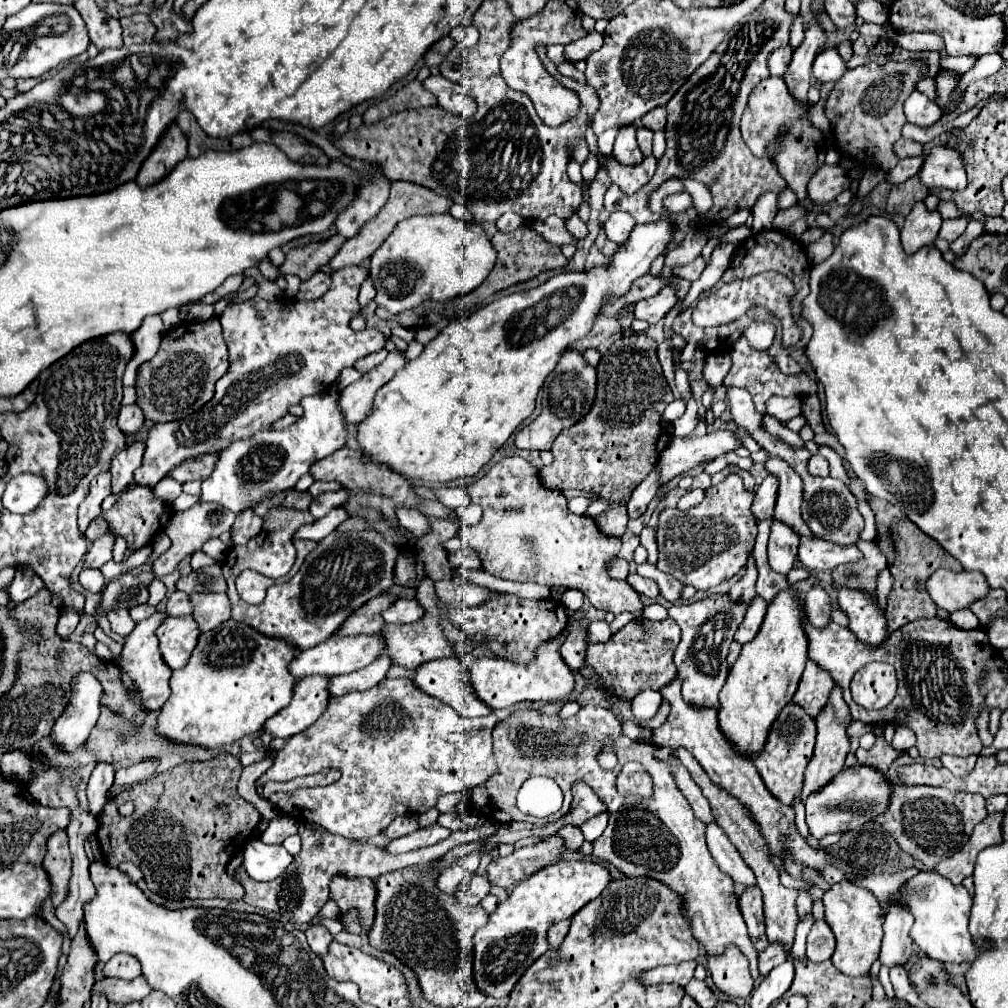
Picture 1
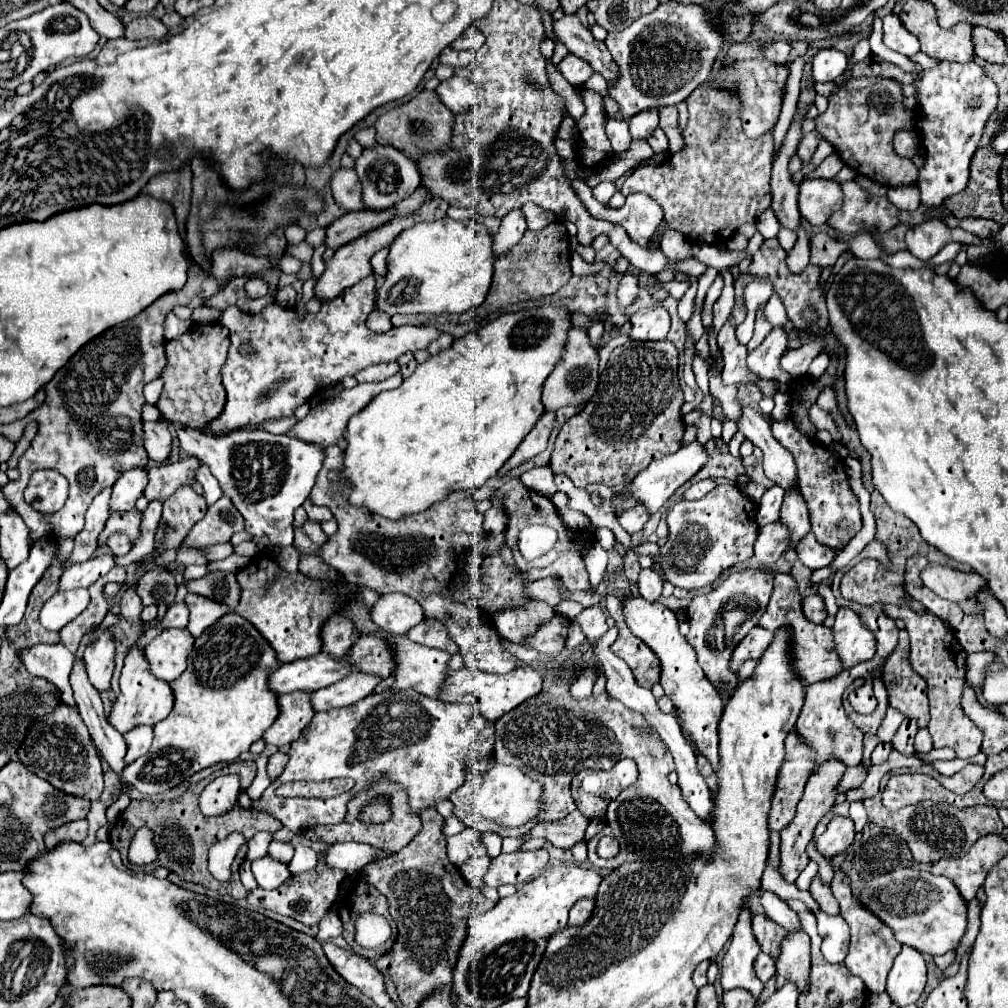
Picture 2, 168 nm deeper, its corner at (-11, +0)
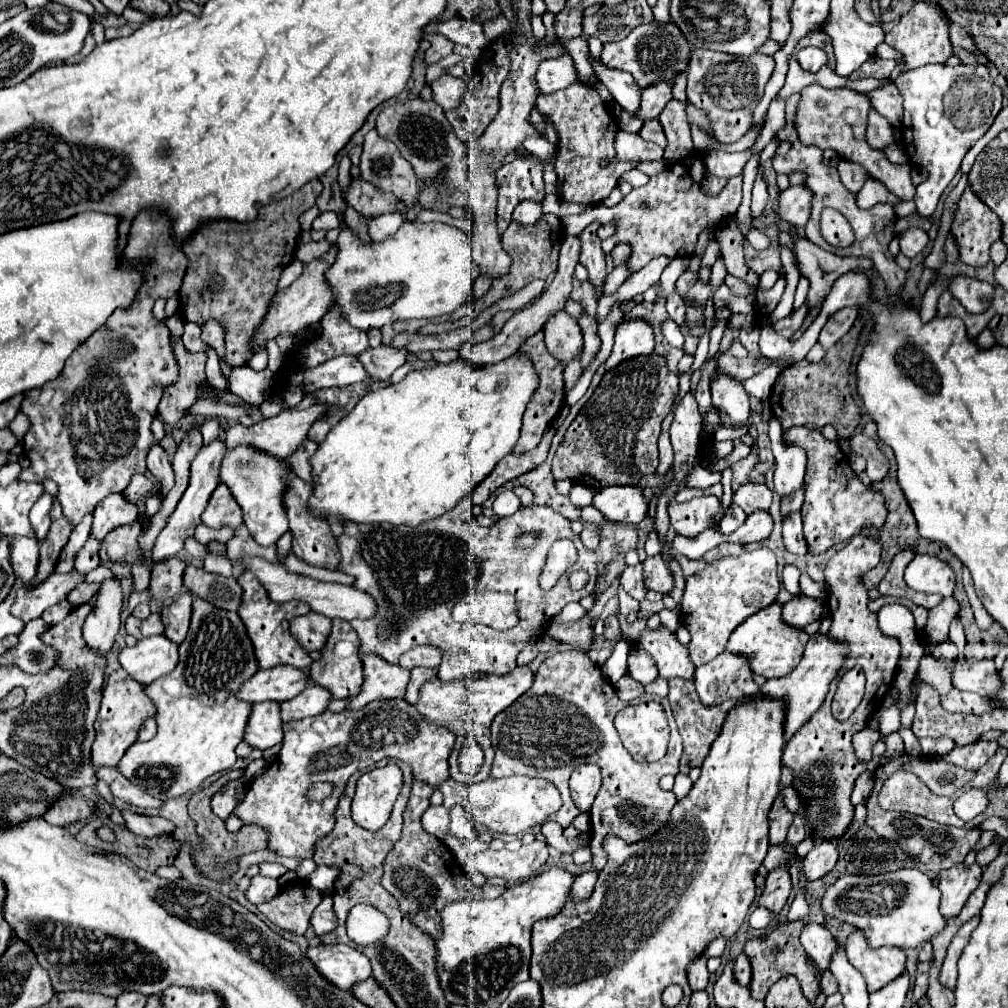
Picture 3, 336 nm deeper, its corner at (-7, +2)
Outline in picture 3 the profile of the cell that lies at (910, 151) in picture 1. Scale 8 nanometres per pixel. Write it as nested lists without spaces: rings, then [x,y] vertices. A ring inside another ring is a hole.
[[[872,111],[870,117],[868,117],[866,137],[868,137],[868,145],[870,145],[872,149],[880,149],[880,151],[882,151],[884,147],[896,143],[892,125],[890,125],[878,111]]]

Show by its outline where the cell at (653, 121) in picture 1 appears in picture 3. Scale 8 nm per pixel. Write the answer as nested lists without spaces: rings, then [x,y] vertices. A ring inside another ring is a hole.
[[[670,101],[664,111],[660,113],[660,123],[664,127],[668,145],[666,145],[666,153],[664,159],[668,163],[674,163],[686,155],[692,153],[694,145],[692,145],[692,137],[690,137],[690,125],[686,121],[686,103],[680,101]]]

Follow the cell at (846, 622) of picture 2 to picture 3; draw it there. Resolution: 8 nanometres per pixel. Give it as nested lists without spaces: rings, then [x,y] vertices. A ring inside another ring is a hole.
[[[814,633],[814,635],[810,635],[810,641],[804,649],[804,661],[800,661],[800,665],[792,673],[788,673],[788,677],[768,679],[764,683],[762,695],[782,697],[788,701],[788,707],[786,707],[788,713],[786,713],[786,723],[784,723],[786,739],[790,739],[792,733],[796,729],[800,729],[800,725],[804,725],[804,721],[808,721],[808,717],[812,717],[812,713],[816,713],[816,709],[824,703],[830,683],[834,681],[834,677],[842,669],[844,661],[848,659],[848,649],[850,647],[846,641],[832,639],[830,633]]]

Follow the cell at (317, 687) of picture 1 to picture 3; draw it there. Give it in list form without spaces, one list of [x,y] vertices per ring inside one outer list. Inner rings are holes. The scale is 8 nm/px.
[[[262,701],[260,705],[252,705],[252,717],[248,721],[248,741],[256,749],[268,749],[272,745],[282,743],[284,729],[280,719],[280,703],[278,701]]]

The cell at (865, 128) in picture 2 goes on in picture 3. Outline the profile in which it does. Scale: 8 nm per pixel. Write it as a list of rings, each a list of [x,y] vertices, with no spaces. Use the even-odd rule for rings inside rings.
[[[808,85],[802,89],[802,99],[796,113],[796,131],[804,145],[814,145],[818,149],[834,149],[842,159],[862,165],[870,177],[884,183],[896,197],[910,201],[914,197],[912,167],[908,163],[894,165],[882,151],[874,151],[866,143],[866,123],[868,111],[872,109],[870,97],[852,89],[824,89],[820,85]]]

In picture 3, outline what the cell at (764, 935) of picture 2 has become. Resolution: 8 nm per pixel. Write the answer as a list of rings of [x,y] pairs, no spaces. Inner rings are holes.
[[[788,921],[784,925],[778,925],[772,933],[768,933],[766,937],[752,937],[748,939],[744,953],[750,957],[752,961],[752,983],[750,983],[750,991],[756,999],[764,999],[768,989],[784,975],[796,975],[800,981],[800,987],[804,991],[804,995],[814,1001],[816,993],[818,993],[818,985],[816,985],[816,977],[812,973],[812,969],[808,969],[806,965],[806,951],[800,945],[800,925],[802,921]]]

